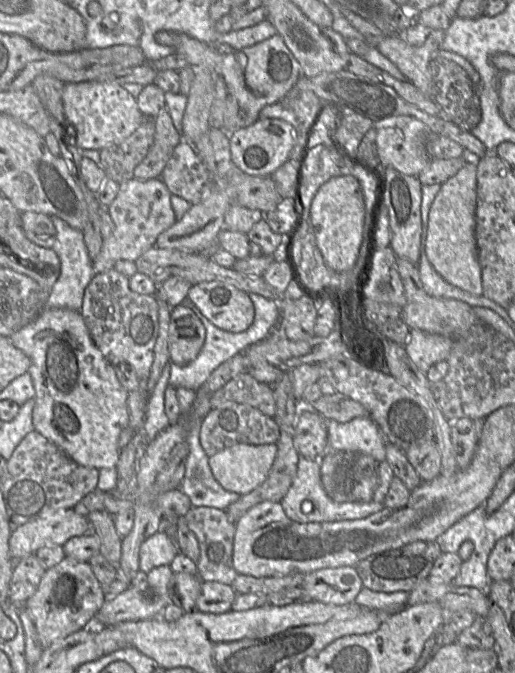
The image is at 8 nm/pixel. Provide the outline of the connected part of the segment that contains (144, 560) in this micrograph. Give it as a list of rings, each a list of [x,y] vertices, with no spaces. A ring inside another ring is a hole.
[[[159,531],[145,540],[139,551],[139,567],[146,574],[153,568],[170,565],[174,557],[179,553],[172,537]]]

